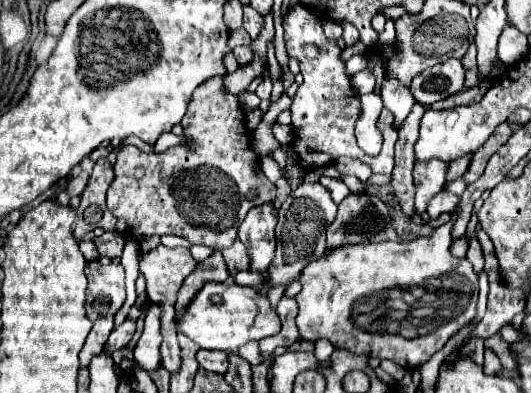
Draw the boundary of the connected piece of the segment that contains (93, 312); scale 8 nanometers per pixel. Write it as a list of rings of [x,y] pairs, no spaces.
[[[88,262],[86,264],[86,276],[88,276],[88,290],[86,290],[86,312],[88,318],[94,322],[86,344],[80,352],[80,364],[88,366],[92,356],[100,354],[104,350],[104,342],[108,340],[112,328],[114,328],[114,314],[120,310],[120,306],[126,300],[126,292],[124,292],[124,268],[122,264],[108,264],[102,266],[100,262]]]

